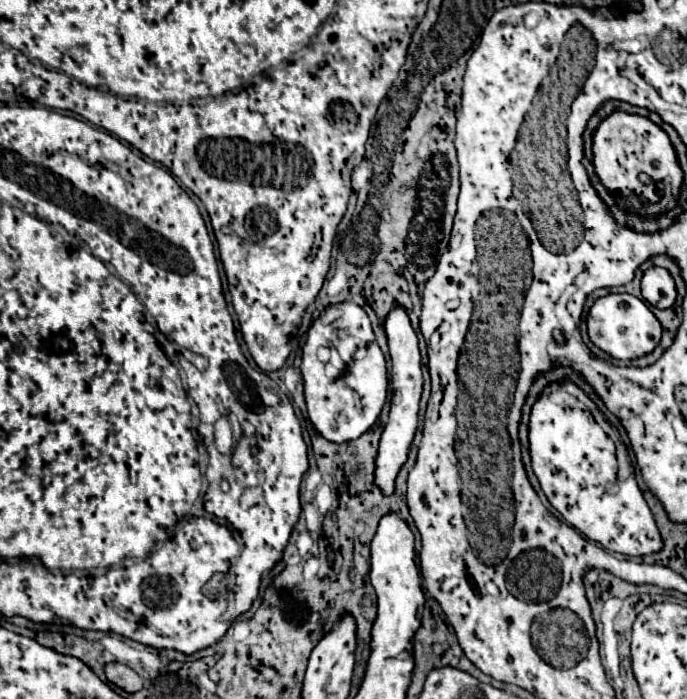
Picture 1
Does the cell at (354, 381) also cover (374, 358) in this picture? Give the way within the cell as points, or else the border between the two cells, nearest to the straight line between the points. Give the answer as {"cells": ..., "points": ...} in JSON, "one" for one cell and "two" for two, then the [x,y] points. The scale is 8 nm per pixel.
{"cells":"one","points":[[370,375]]}

